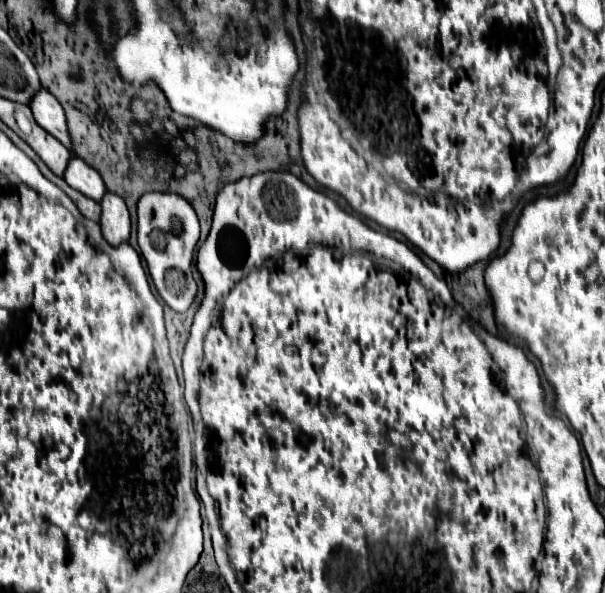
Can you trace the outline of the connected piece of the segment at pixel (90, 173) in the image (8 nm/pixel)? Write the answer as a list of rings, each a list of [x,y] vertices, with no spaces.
[[[80,158],[68,160],[64,180],[68,182],[68,186],[72,186],[74,190],[80,190],[84,196],[88,196],[96,202],[100,202],[100,198],[106,192],[106,186],[104,186],[100,174]]]

